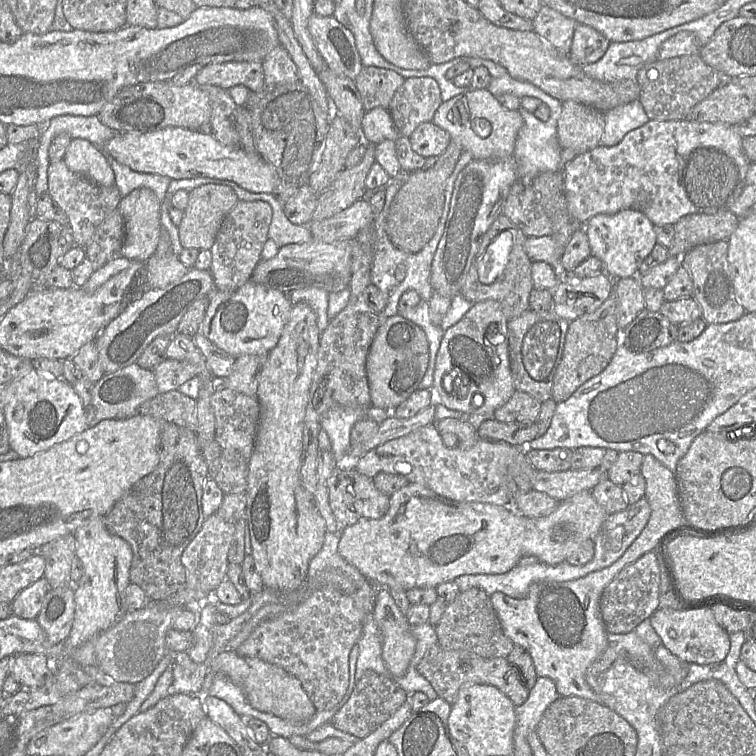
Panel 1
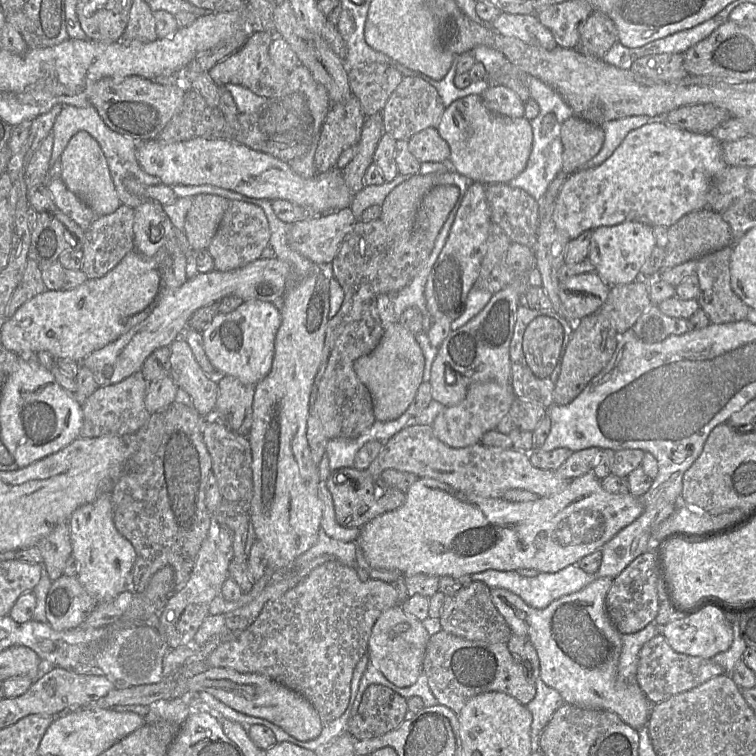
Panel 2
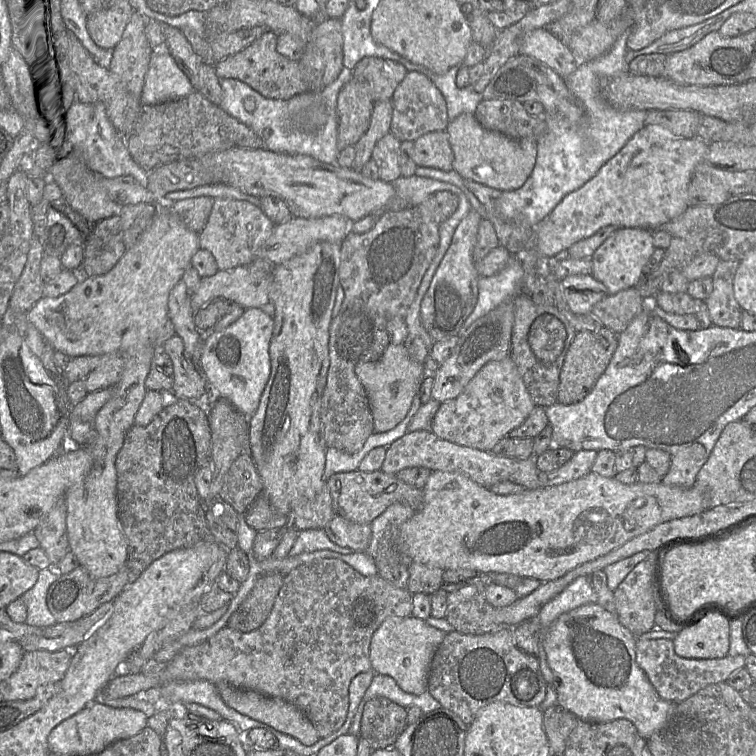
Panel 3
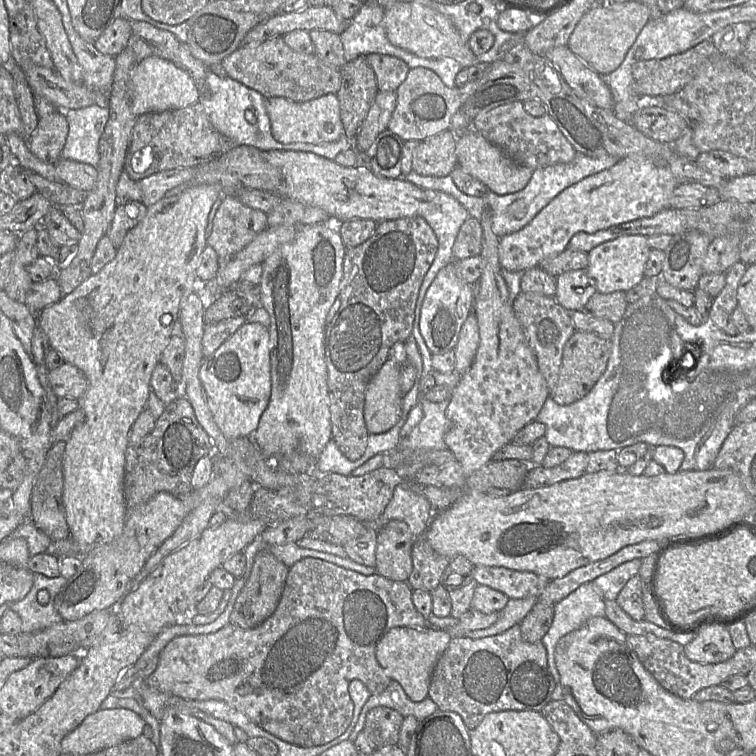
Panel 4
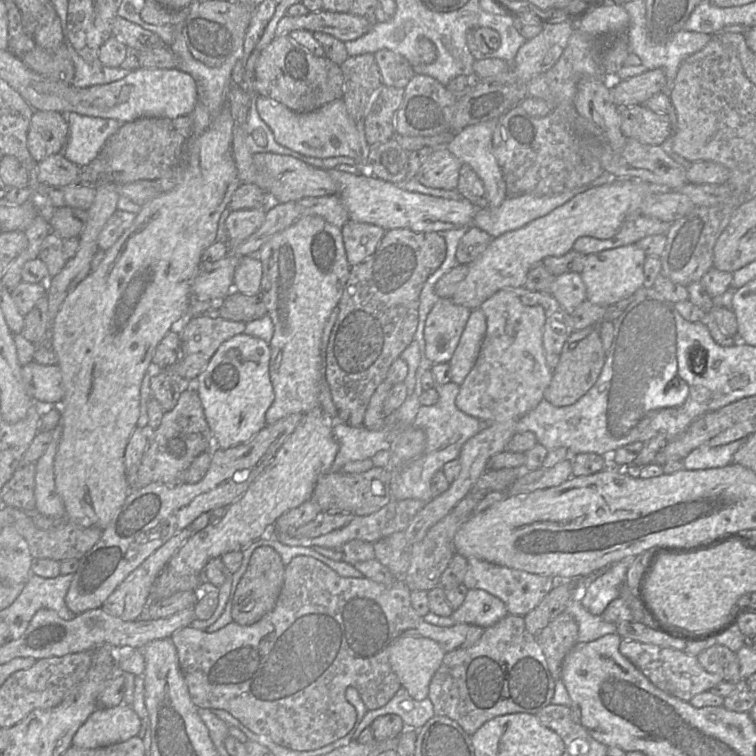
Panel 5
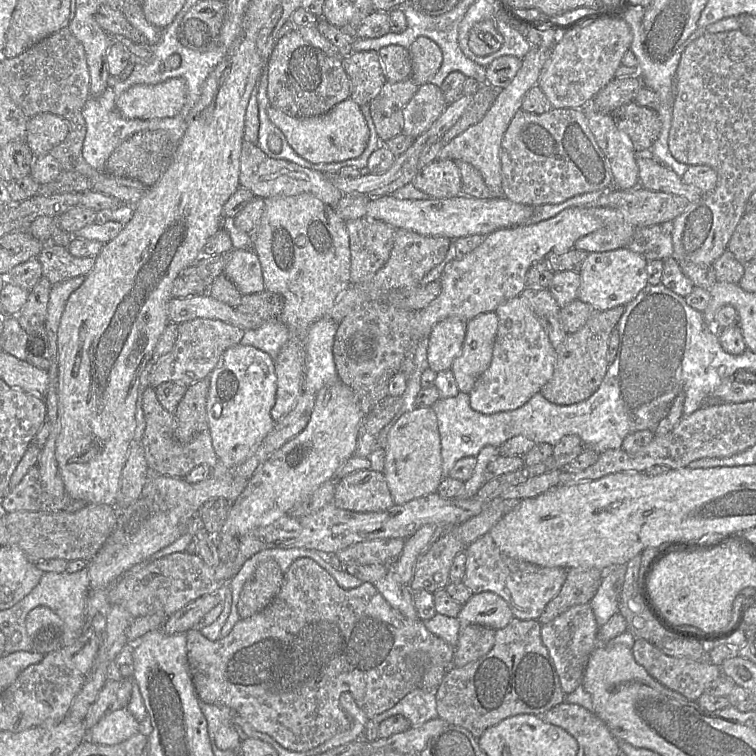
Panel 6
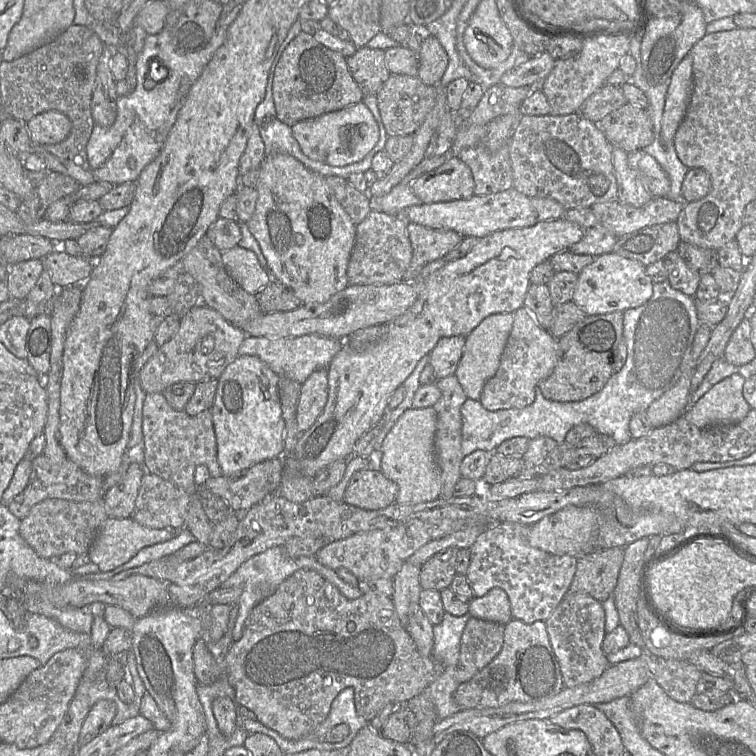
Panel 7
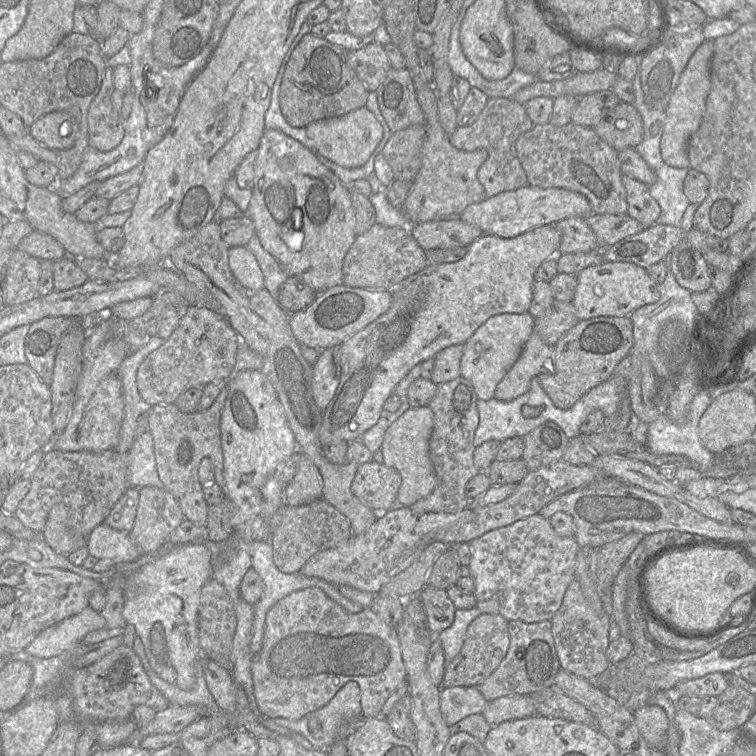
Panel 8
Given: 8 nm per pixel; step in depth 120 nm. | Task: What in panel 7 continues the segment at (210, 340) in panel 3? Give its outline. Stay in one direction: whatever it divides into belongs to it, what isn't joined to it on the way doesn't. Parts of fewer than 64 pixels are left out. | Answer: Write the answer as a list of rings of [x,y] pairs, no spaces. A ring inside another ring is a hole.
[[[252,355],[236,357],[218,378],[211,412],[222,475],[236,476],[258,463],[283,455],[285,422],[279,399],[279,379],[266,363]]]

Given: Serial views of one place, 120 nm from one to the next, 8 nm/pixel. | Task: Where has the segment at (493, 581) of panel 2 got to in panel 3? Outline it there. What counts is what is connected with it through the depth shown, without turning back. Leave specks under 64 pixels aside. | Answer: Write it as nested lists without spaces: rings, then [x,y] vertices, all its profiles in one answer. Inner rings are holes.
[[[587,576],[577,577],[541,608],[537,617],[542,626],[542,634],[563,613],[593,602],[596,603],[596,596]]]

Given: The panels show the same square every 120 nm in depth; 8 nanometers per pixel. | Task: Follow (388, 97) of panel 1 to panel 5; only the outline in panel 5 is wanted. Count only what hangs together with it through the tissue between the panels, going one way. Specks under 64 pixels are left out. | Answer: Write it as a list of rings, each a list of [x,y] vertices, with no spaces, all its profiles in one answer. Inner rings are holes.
[[[381,49],[374,56],[381,72],[383,85],[404,89],[415,75],[409,61],[396,52]]]

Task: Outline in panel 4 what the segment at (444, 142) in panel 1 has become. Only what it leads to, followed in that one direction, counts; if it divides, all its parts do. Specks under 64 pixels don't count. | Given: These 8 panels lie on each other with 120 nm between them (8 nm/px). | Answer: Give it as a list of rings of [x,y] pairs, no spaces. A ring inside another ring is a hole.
[[[451,130],[422,140],[414,151],[412,168],[419,175],[446,177],[456,167],[456,134]]]

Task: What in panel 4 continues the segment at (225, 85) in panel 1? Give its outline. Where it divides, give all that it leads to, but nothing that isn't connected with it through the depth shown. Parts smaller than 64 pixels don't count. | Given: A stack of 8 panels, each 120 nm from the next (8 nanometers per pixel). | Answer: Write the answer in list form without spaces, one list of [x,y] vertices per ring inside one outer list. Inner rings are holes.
[[[273,37],[258,45],[241,45],[222,62],[227,75],[250,89],[262,94],[266,99],[283,97],[295,102],[307,102],[326,94],[337,94],[341,84],[340,69],[325,63],[315,54],[302,54],[292,50],[283,37]]]

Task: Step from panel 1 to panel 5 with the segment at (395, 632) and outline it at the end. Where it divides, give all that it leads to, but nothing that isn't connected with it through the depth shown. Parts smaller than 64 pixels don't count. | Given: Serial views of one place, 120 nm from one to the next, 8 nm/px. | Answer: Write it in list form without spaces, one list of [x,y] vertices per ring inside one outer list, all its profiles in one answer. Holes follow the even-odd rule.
[[[404,637],[390,647],[389,661],[410,696],[422,701],[428,697],[430,682],[445,655],[446,652],[434,640]]]

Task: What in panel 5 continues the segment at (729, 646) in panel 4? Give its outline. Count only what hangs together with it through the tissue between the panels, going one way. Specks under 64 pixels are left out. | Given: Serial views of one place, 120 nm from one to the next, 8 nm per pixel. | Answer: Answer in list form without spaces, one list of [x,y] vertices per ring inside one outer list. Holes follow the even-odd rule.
[[[715,643],[702,651],[696,658],[708,672],[721,676],[724,681],[743,685],[736,652]]]

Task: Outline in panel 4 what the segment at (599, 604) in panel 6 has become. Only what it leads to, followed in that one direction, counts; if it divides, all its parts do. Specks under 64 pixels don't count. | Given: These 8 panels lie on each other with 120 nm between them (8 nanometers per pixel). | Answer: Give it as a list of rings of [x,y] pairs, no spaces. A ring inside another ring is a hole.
[[[642,559],[625,562],[595,578],[592,583],[604,599],[615,600],[629,579],[638,574],[641,564]]]

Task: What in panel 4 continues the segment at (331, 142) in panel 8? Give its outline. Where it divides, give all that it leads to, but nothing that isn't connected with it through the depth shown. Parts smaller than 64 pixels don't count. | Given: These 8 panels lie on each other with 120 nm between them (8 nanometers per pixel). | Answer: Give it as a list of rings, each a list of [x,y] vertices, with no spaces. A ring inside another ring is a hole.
[[[326,94],[307,102],[295,102],[283,97],[268,98],[265,102],[274,139],[283,144],[322,144],[335,142],[345,134],[340,117],[340,103],[335,94]]]

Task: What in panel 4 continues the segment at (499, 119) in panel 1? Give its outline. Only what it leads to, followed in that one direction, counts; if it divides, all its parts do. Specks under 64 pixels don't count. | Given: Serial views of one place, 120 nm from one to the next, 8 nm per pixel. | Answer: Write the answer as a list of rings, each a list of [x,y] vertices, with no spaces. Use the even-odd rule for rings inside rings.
[[[473,128],[467,129],[456,138],[456,156],[457,166],[498,195],[512,194],[524,189],[534,172],[533,169],[511,159]]]

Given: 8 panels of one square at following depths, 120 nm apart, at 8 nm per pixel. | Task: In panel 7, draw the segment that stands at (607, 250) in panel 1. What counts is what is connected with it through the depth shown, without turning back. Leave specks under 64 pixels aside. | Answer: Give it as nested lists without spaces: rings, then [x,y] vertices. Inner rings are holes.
[[[614,252],[601,254],[578,274],[572,301],[588,316],[636,308],[647,302],[653,293],[653,282],[645,268],[640,262]]]

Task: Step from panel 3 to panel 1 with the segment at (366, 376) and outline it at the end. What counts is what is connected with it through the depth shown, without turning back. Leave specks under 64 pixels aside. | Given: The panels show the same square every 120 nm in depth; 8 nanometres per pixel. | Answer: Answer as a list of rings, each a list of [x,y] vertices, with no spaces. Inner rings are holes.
[[[400,315],[381,323],[366,358],[371,406],[393,411],[418,389],[429,363],[429,343],[424,331]]]

